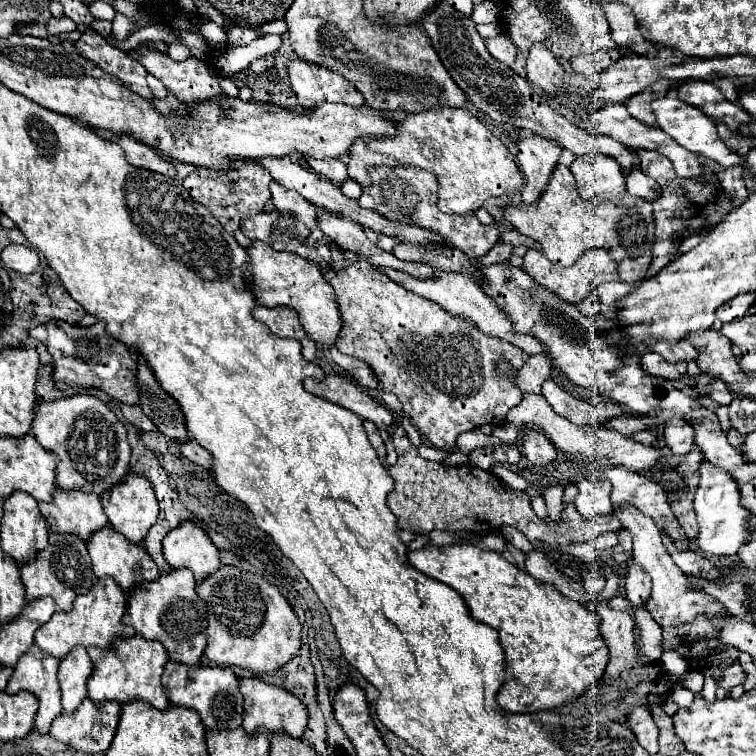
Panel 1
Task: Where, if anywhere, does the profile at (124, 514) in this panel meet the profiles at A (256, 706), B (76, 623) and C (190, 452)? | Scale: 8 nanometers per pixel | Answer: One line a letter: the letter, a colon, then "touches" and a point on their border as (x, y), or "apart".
A: apart
B: apart
C: apart

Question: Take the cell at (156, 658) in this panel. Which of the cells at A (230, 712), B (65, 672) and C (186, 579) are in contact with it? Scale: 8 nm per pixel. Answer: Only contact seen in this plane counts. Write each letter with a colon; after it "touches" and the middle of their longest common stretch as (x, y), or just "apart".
A: touches (163, 685)
B: touches (91, 673)
C: touches (158, 641)

